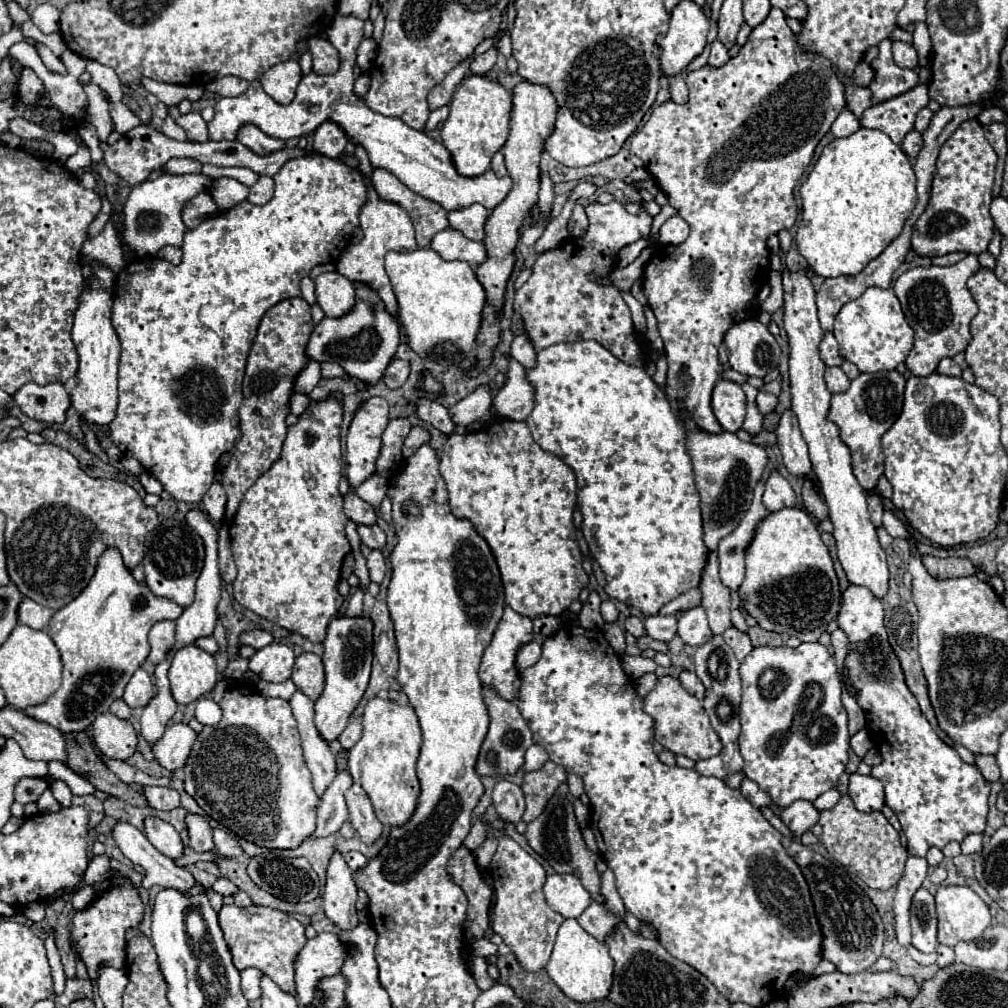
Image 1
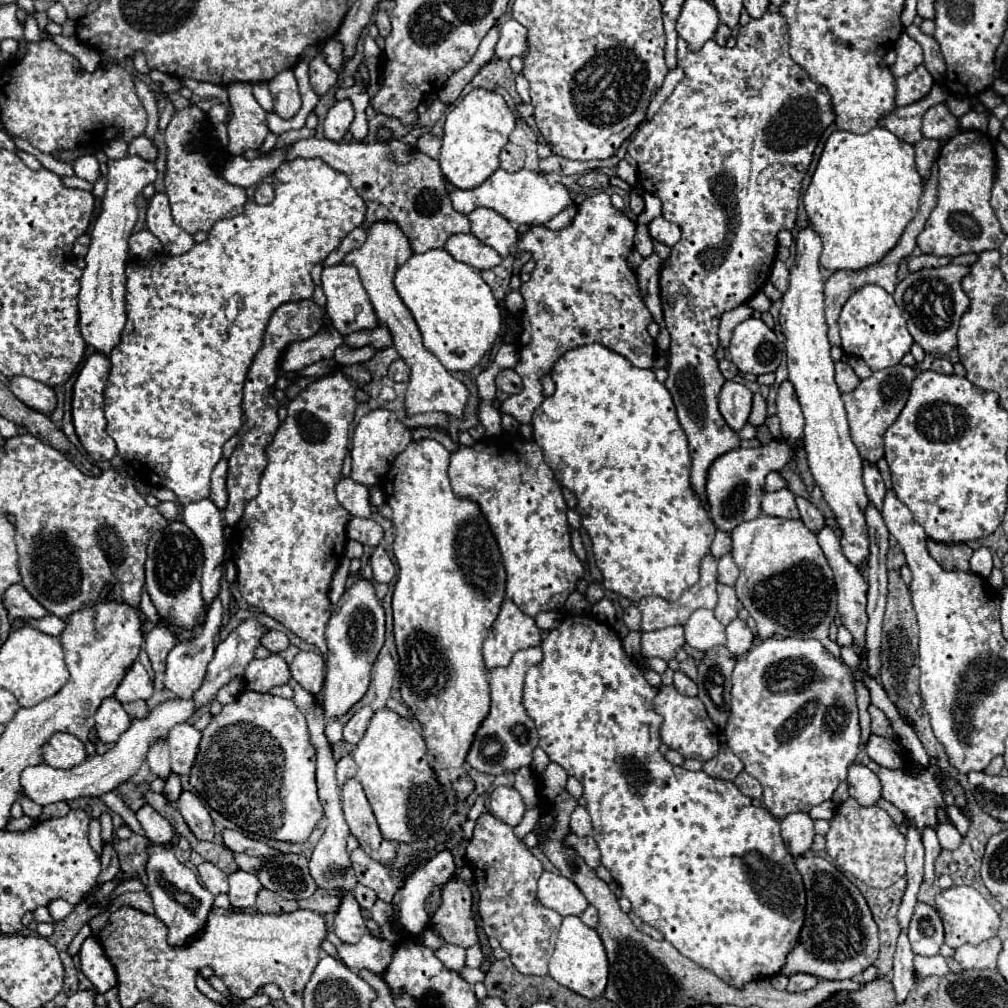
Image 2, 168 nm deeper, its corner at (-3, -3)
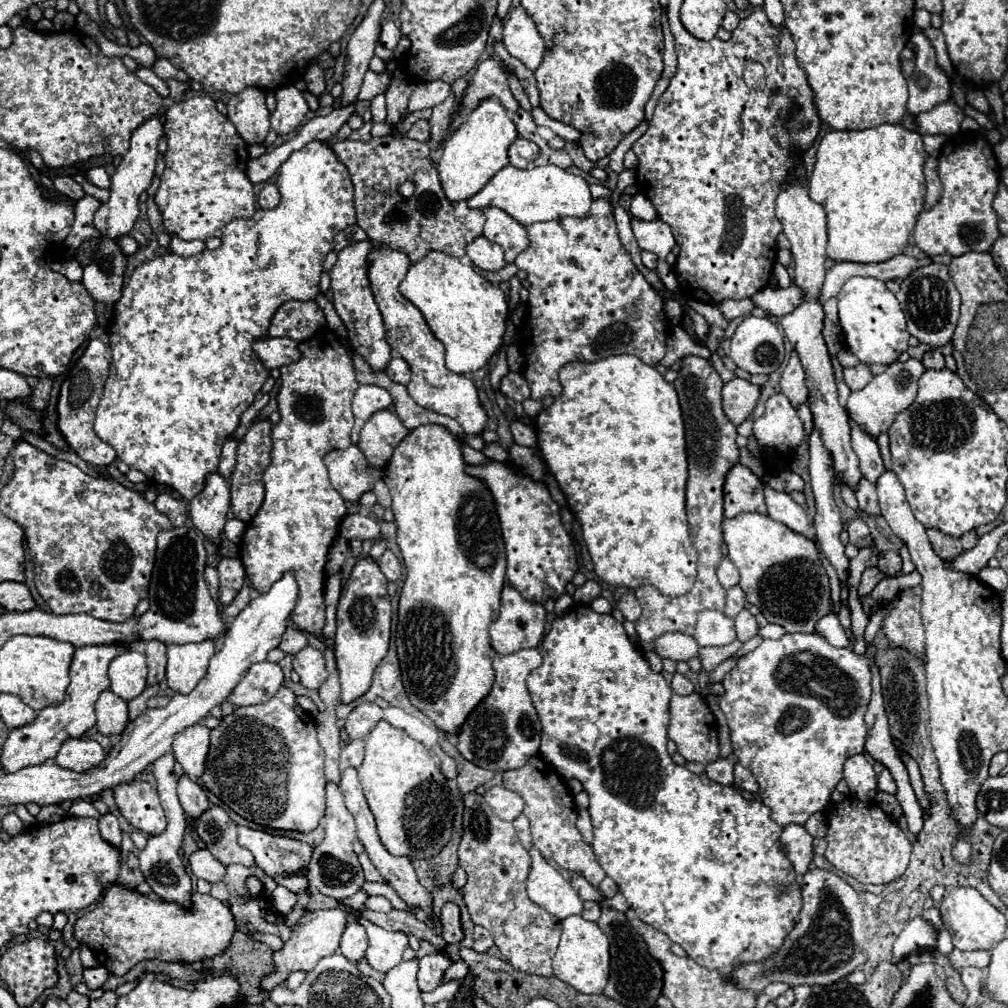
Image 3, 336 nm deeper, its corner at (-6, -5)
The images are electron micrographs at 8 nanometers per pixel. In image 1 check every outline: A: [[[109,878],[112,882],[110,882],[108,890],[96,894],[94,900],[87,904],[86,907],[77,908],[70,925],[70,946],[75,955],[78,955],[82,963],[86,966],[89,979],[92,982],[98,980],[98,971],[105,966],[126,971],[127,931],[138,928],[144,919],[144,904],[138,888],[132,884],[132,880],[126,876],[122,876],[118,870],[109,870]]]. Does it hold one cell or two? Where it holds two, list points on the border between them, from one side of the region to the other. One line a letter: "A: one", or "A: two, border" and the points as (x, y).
A: one

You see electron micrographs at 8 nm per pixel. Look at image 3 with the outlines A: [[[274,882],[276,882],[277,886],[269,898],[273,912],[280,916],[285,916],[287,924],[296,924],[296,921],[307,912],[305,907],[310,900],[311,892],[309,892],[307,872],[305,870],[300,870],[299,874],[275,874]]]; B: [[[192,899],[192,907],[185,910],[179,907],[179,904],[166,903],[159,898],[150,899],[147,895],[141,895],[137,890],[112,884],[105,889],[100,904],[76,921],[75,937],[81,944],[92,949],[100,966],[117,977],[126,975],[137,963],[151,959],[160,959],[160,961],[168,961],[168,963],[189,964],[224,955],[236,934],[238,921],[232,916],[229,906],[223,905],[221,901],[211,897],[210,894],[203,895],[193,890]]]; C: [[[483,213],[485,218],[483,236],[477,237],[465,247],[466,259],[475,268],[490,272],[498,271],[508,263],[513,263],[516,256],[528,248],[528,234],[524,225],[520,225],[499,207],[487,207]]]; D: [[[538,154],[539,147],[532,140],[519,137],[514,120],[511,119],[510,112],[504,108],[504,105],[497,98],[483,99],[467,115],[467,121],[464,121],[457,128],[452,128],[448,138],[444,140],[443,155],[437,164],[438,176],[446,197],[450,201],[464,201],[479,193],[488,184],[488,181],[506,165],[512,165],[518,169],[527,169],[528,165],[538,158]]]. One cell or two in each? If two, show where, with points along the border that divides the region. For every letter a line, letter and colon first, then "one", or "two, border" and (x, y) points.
A: two, border (277, 886), (285, 886), (296, 899), (294, 907), (284, 915)
B: one
C: two, border (482, 236), (495, 242), (501, 248), (504, 260), (507, 263)
D: two, border (518, 136), (507, 148), (509, 164)

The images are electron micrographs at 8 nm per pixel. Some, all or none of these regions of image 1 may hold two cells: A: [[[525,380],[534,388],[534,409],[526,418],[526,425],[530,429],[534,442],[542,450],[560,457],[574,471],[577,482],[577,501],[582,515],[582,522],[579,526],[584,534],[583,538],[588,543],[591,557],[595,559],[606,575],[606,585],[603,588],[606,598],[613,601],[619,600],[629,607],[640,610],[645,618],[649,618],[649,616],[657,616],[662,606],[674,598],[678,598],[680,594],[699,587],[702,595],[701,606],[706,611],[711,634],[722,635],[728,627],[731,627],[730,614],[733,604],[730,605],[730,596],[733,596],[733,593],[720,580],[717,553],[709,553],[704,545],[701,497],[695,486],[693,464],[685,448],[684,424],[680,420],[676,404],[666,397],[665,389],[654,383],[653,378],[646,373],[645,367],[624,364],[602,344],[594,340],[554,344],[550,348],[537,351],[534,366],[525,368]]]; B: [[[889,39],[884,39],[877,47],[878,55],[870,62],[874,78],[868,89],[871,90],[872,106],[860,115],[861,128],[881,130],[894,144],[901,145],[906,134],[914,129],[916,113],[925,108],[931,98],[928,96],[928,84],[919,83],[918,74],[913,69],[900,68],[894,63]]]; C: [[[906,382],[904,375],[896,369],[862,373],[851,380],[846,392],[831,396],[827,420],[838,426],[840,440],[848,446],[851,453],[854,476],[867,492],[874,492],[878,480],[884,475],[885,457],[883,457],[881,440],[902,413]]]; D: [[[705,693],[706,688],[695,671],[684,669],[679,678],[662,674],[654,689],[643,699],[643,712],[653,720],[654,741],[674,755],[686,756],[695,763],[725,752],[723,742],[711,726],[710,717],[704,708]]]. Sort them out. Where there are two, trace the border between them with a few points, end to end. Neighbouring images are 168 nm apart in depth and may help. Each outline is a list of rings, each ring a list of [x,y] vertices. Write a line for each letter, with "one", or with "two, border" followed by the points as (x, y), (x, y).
A: two, border (709, 553), (701, 571), (699, 586)
B: two, border (918, 82), (910, 89), (872, 105)
C: one
D: two, border (679, 678), (679, 682), (689, 693), (702, 700)

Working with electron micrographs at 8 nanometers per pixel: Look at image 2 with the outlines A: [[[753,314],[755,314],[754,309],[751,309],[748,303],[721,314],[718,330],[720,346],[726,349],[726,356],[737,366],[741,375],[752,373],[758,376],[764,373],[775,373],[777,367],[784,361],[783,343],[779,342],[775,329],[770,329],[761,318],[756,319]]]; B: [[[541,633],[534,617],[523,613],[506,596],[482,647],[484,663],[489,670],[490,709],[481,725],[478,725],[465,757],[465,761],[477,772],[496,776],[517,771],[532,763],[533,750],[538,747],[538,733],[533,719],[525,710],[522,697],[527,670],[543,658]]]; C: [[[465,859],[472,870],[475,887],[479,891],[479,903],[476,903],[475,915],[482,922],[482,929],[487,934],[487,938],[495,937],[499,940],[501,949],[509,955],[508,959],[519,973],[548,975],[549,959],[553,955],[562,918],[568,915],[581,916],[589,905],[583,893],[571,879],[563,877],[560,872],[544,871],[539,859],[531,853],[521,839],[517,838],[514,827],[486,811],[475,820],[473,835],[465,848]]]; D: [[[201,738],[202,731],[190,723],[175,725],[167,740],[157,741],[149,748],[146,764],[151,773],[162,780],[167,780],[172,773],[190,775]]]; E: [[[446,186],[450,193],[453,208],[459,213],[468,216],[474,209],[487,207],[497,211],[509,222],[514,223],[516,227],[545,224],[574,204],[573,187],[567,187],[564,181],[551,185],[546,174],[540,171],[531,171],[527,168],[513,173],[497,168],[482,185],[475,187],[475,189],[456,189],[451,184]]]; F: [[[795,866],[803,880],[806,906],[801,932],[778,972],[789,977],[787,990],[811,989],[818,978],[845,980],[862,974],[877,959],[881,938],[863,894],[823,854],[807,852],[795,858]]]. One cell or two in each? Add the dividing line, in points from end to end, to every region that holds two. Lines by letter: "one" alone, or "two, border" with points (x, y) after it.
A: two, border (753, 315), (743, 320), (732, 331), (726, 350)
B: two, border (539, 646), (520, 648), (512, 655), (507, 664), (495, 666), (489, 670)
C: two, border (543, 870), (537, 878), (536, 898), (542, 904), (554, 910), (561, 918)
D: two, border (166, 740), (169, 749), (170, 769), (173, 772)
E: one
F: two, border (789, 977), (796, 972), (801, 972), (813, 974), (817, 978)

